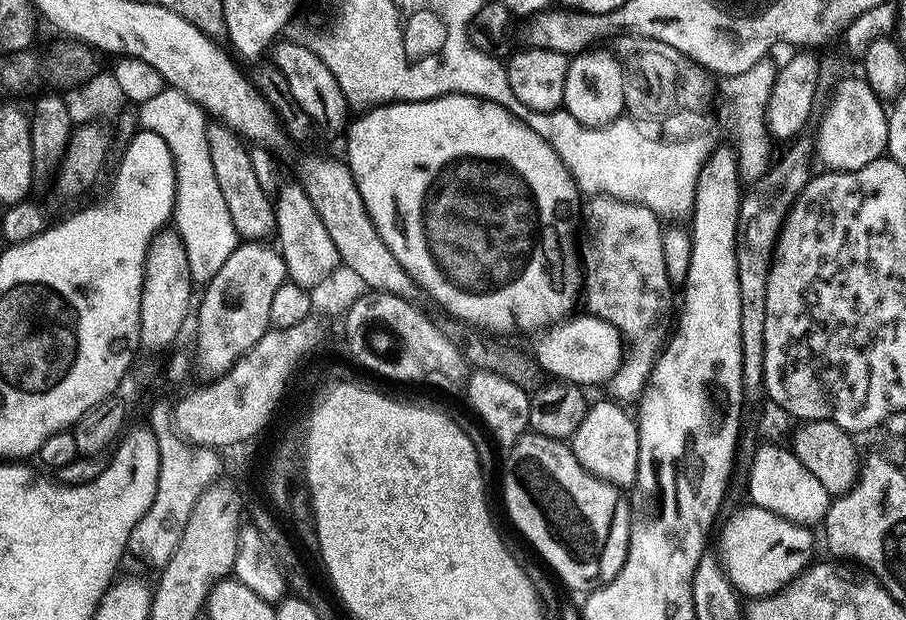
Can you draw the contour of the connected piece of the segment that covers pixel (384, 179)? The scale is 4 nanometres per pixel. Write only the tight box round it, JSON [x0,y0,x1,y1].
[346,95,582,336]

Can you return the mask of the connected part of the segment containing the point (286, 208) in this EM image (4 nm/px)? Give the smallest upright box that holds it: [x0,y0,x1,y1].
[274,186,341,290]

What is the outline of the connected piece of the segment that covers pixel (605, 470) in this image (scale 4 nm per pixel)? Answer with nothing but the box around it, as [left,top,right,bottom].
[570,399,640,490]

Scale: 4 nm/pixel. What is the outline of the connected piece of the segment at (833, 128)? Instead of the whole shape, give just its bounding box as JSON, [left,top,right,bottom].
[816,80,888,172]

